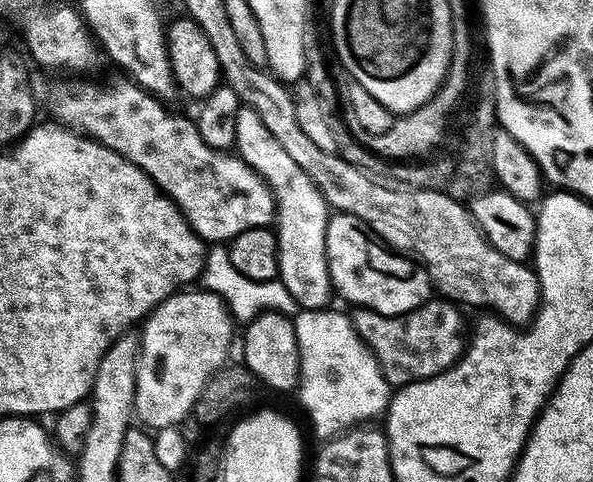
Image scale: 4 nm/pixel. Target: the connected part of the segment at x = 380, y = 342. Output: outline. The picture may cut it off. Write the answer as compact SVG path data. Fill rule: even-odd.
M444 296L434 297L406 314L380 314L357 308L352 311L353 327L375 356L390 387L409 386L421 378L433 378L449 370L465 352L467 322L462 307Z

